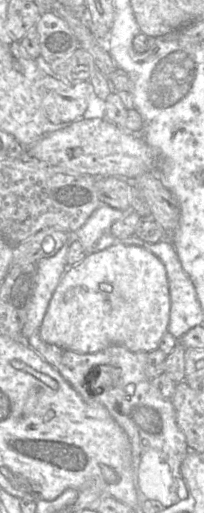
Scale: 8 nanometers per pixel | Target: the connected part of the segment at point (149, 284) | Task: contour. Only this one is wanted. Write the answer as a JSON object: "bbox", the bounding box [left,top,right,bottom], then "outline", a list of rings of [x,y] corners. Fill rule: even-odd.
{"bbox":[39,244,170,354],"outline":[[[115,244],[104,250],[87,254],[85,258],[76,265],[69,266],[58,284],[43,319],[39,330],[40,338],[49,344],[59,346],[80,354],[99,352],[111,345],[125,347],[132,352],[151,352],[159,348],[163,335],[168,331],[170,317],[170,295],[166,269],[164,264],[150,251],[135,245]]]}

